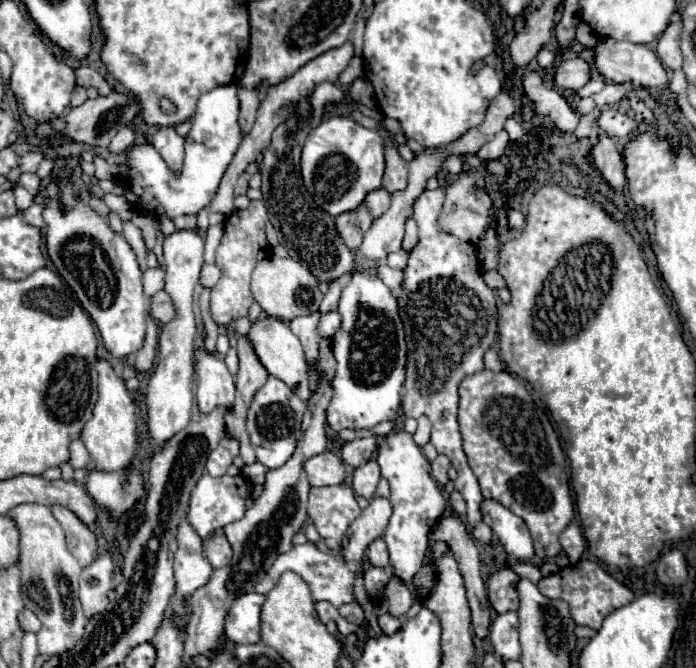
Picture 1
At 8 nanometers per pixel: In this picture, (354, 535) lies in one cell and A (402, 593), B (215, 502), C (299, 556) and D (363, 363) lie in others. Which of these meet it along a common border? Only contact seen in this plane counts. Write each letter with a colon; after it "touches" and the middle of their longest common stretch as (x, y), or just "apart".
A: apart
B: apart
C: touches (345, 560)
D: apart

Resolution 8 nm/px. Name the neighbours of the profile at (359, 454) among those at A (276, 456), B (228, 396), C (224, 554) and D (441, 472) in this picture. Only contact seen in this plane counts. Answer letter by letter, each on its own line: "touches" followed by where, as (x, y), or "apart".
A: apart
B: apart
C: apart
D: apart

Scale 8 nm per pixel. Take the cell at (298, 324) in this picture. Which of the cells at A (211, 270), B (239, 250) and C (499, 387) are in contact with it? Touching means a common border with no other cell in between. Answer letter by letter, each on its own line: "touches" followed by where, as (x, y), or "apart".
A: apart
B: apart
C: apart

